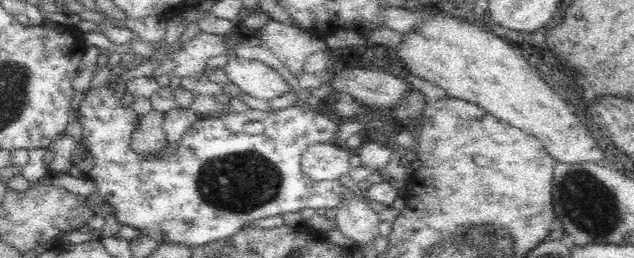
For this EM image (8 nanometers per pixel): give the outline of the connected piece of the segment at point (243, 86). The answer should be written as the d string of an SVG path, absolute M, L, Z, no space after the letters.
M233 54L225 69L237 91L261 101L275 98L289 88L281 75L259 61L242 59Z

